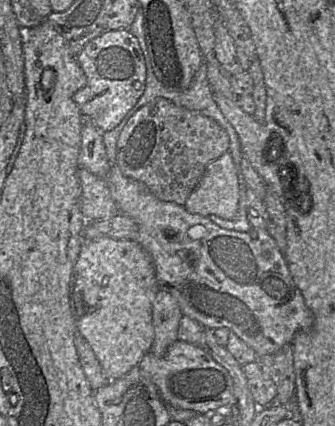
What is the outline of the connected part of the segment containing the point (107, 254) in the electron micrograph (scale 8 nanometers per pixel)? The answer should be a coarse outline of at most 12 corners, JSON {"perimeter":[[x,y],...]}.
{"perimeter":[[83,241],[77,332],[108,380],[151,352],[154,264],[137,241]]}

